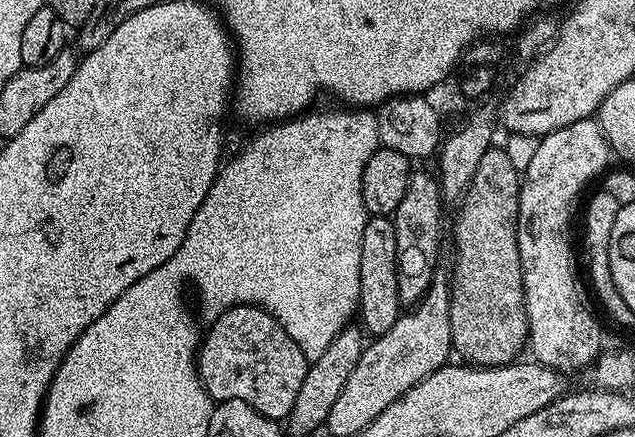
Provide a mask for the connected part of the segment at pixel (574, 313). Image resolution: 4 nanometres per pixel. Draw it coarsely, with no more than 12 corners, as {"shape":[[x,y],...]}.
{"shape":[[593,117],[542,135],[517,228],[527,343],[592,368],[601,323],[573,260],[581,190],[610,166]]}

